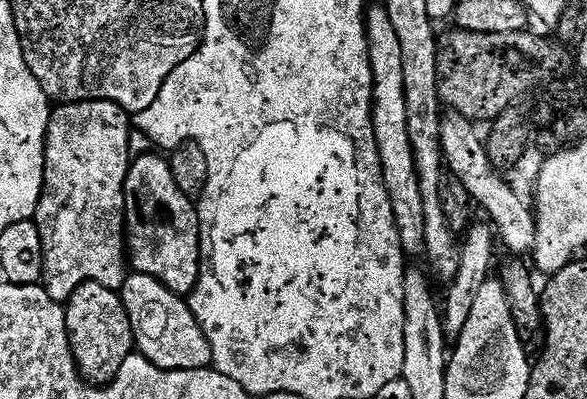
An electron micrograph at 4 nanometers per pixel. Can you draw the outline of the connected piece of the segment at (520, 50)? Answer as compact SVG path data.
M452 29L440 36L437 44L437 88L442 104L456 109L477 125L497 119L508 107L514 106L529 87L537 87L557 75L565 67L565 51L560 42L540 39L526 29L515 33L471 33Z

